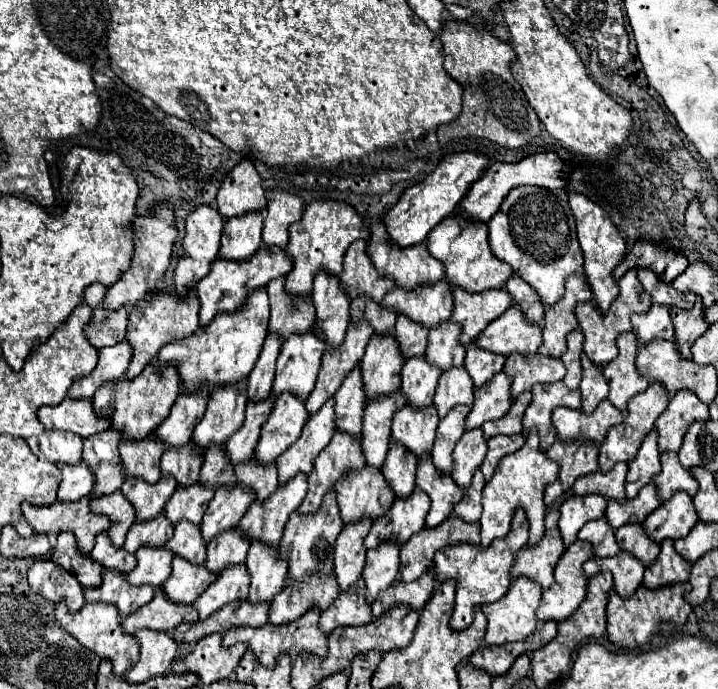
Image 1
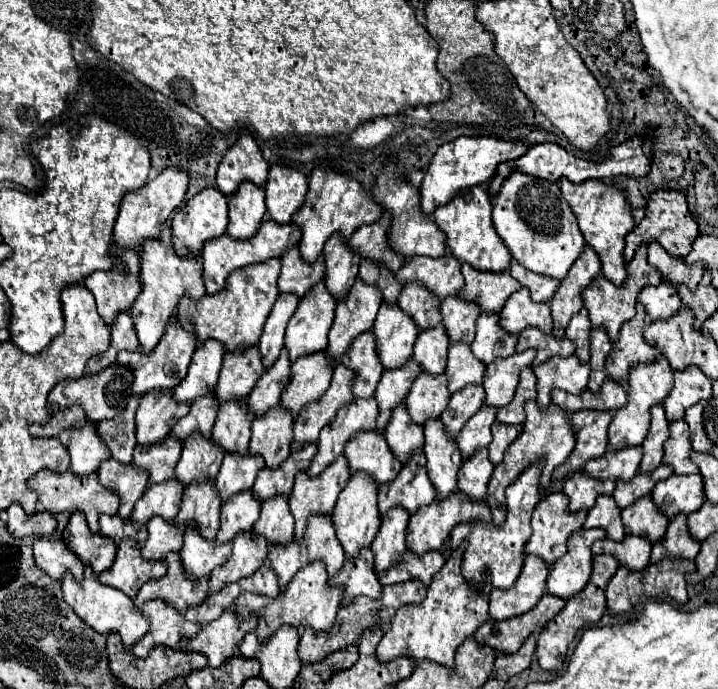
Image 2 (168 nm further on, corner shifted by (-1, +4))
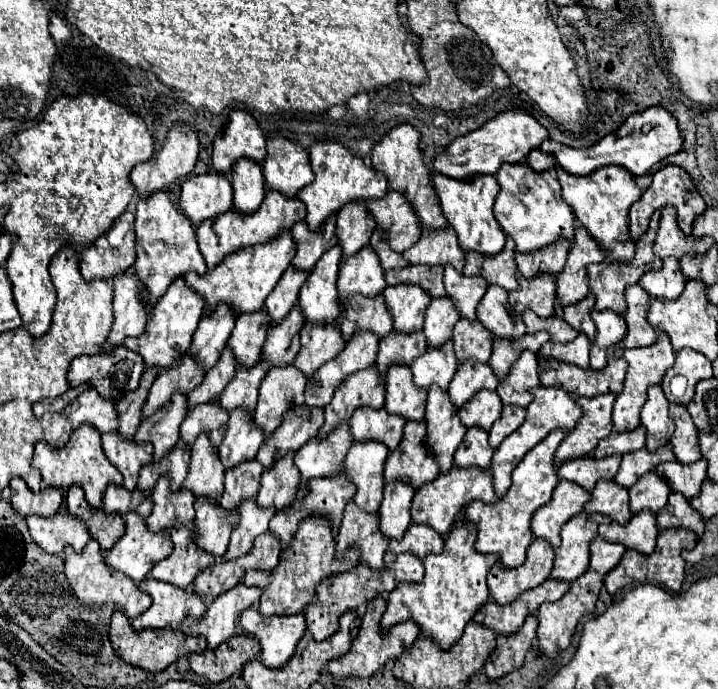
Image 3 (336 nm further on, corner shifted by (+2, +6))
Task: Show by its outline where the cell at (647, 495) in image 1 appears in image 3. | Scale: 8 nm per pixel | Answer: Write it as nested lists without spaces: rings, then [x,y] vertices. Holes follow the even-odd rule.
[[[671,445],[659,447],[659,451],[647,451],[645,447],[639,451],[633,451],[631,455],[623,455],[619,473],[615,475],[615,481],[623,487],[633,487],[637,479],[649,471],[653,471],[661,461],[673,461],[675,453],[671,451]]]

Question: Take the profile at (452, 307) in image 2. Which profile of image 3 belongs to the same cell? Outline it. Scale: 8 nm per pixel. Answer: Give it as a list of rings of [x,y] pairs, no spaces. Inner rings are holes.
[[[445,267],[445,289],[447,295],[455,301],[461,317],[473,321],[475,307],[487,291],[487,281],[479,277],[465,277],[463,273],[457,273],[453,267]]]

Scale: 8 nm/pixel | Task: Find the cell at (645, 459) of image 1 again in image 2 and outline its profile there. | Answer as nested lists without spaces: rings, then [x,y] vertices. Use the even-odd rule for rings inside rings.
[[[654,405],[650,409],[652,413],[652,425],[650,425],[650,431],[642,443],[642,463],[640,463],[640,473],[650,473],[654,471],[660,463],[662,463],[662,445],[664,441],[668,439],[668,421],[664,417],[664,407],[662,405]]]

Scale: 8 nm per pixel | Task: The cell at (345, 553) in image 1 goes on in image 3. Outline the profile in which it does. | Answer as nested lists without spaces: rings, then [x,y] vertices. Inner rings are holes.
[[[353,443],[345,459],[345,471],[357,485],[353,501],[373,513],[383,501],[383,467],[389,451],[383,443]]]

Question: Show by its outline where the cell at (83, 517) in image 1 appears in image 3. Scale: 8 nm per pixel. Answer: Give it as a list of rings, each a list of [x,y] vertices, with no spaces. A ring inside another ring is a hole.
[[[83,423],[83,427],[79,427],[71,433],[67,447],[55,449],[49,443],[39,441],[35,445],[33,465],[41,471],[45,485],[55,485],[55,487],[61,487],[63,491],[67,491],[71,485],[83,487],[87,503],[91,507],[97,507],[97,509],[101,507],[101,499],[103,499],[103,493],[105,493],[109,483],[123,485],[123,475],[119,475],[117,467],[103,455],[101,435],[95,431],[95,427],[87,427],[87,423]]]

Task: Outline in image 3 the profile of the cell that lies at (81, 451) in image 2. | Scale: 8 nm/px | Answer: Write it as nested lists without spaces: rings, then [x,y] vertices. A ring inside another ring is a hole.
[[[89,387],[85,389],[67,409],[65,415],[77,429],[81,423],[91,423],[99,433],[115,431],[119,421],[115,419],[115,403],[107,403],[107,399],[99,399],[99,393]]]

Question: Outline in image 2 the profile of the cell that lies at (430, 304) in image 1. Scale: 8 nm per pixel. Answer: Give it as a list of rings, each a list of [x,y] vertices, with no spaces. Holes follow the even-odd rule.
[[[444,255],[442,259],[414,257],[396,273],[396,281],[402,285],[420,283],[434,293],[438,301],[444,301],[448,295],[458,295],[464,285],[460,263],[452,255]]]

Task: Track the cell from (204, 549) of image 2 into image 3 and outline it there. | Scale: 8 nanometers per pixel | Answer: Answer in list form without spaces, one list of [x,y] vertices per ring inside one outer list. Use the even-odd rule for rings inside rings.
[[[197,499],[195,511],[195,543],[215,557],[225,555],[229,535],[239,523],[239,509],[235,507],[235,511],[227,515],[219,507],[219,503],[207,503],[207,499]]]

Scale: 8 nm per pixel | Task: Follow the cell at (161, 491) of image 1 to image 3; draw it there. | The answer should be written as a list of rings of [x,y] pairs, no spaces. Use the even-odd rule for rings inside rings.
[[[175,393],[171,397],[171,403],[163,405],[159,411],[155,411],[155,415],[151,415],[151,419],[143,419],[141,427],[135,433],[135,441],[143,443],[143,441],[151,441],[155,447],[153,459],[161,459],[165,453],[169,453],[177,439],[179,439],[179,425],[183,423],[185,415],[187,415],[189,407],[187,407],[187,395],[183,393]]]

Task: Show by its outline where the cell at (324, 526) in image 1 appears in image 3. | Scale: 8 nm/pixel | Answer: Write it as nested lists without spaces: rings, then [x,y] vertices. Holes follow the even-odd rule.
[[[343,423],[343,427],[335,427],[327,439],[315,437],[311,443],[307,443],[307,447],[301,447],[295,453],[295,465],[301,471],[301,483],[307,483],[311,477],[337,475],[351,443],[351,429],[347,423]]]

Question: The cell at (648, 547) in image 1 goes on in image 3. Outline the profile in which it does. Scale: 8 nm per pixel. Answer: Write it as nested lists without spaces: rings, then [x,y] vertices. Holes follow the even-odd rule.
[[[651,471],[629,489],[629,497],[631,497],[631,513],[639,513],[641,509],[651,509],[653,513],[657,513],[659,509],[663,509],[663,503],[667,503],[669,487],[663,477]]]

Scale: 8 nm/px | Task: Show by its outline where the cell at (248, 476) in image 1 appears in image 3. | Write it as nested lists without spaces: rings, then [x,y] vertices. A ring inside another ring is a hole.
[[[295,365],[287,367],[271,367],[259,387],[259,403],[255,409],[255,423],[269,437],[283,419],[283,413],[291,407],[301,407],[305,403],[303,389],[307,383],[307,375],[303,371],[295,371]]]

